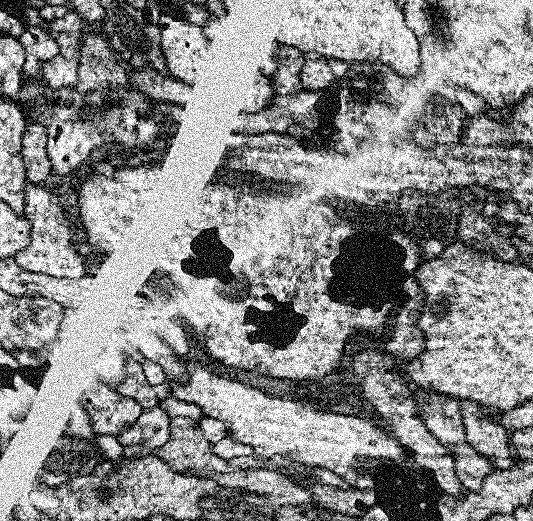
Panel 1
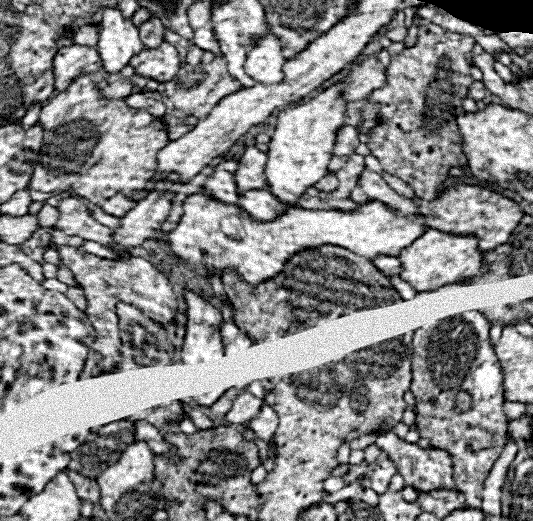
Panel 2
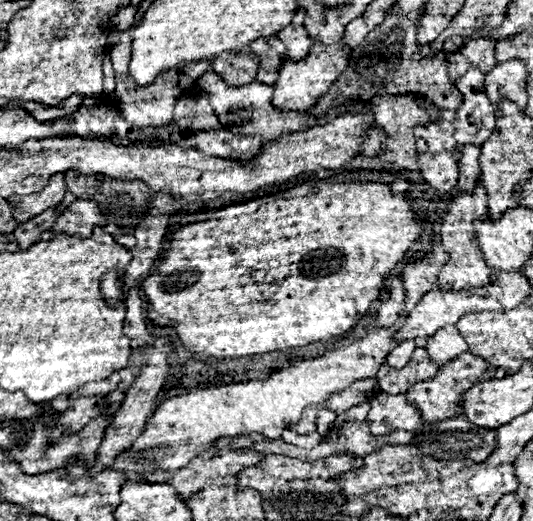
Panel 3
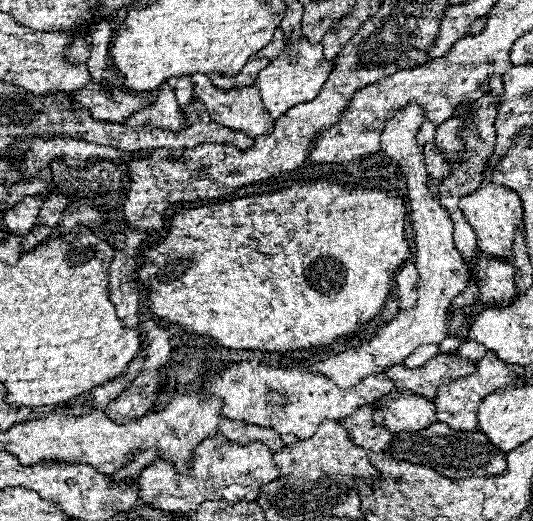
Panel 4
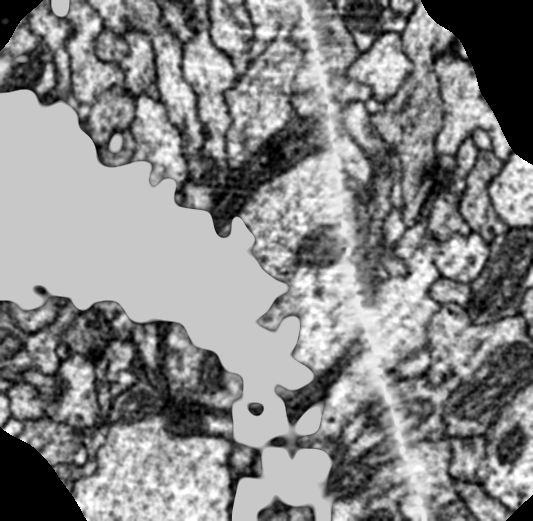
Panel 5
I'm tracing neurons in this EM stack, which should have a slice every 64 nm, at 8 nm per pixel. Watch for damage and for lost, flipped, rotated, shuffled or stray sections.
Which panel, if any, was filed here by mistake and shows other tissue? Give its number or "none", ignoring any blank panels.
2

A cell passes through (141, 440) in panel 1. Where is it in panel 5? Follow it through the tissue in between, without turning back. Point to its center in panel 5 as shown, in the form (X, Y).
(461, 259)

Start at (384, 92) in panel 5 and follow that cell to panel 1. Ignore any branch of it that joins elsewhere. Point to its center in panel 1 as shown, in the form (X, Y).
(1, 233)

